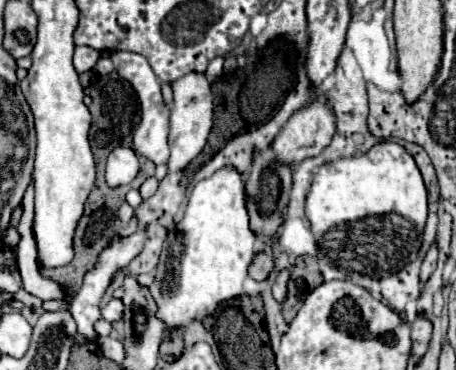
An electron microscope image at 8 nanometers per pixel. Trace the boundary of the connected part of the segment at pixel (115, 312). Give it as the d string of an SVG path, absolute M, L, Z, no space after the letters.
M117 298L109 300L109 304L103 306L101 314L103 314L103 318L105 318L107 322L115 322L115 320L119 320L119 318L123 316L123 302L117 300Z

